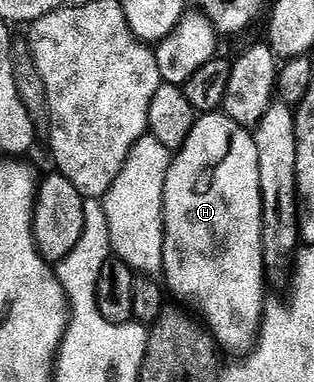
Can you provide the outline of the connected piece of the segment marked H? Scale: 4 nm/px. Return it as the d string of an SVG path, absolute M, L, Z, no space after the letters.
M222 113L200 114L198 118L196 118L195 124L193 125L193 133L189 133L189 141L185 141L183 148L174 152L171 161L171 168L167 174L167 180L165 181L165 201L163 202L163 232L165 233L165 253L163 254L162 278L165 280L166 290L170 292L172 296L175 294L177 298L184 299L184 301L179 301L186 304L188 308L196 307L196 309L191 309L194 309L201 316L202 322L205 324L207 330L215 336L215 342L219 344L220 348L227 350L228 347L231 351L244 350L243 352L246 352L259 338L259 328L263 326L263 304L265 302L265 294L263 295L263 271L265 272L265 264L263 262L263 202L261 201L261 169L259 168L259 158L257 157L255 137L248 128L237 125L237 121L233 121L229 116Z

